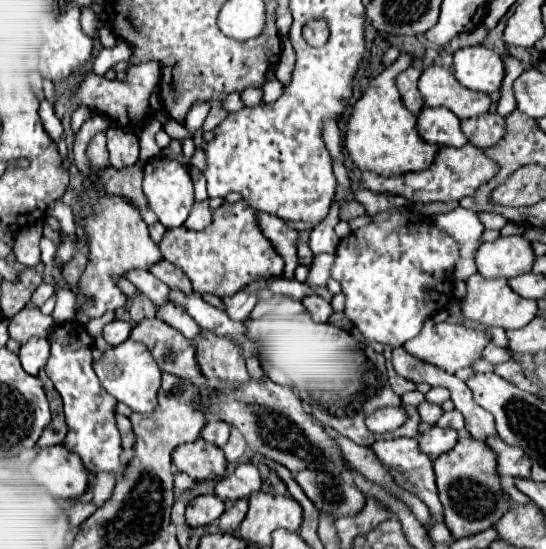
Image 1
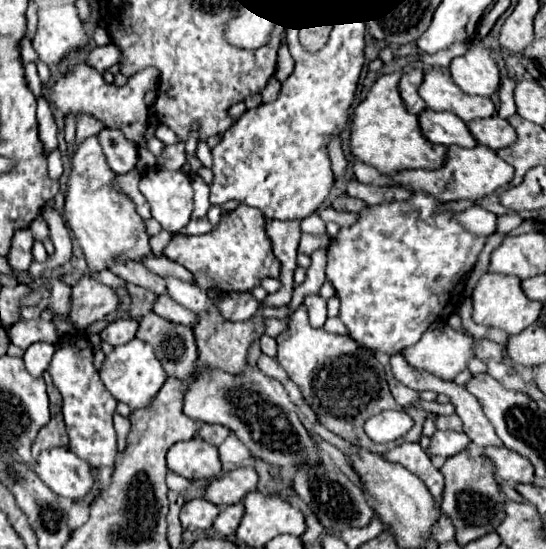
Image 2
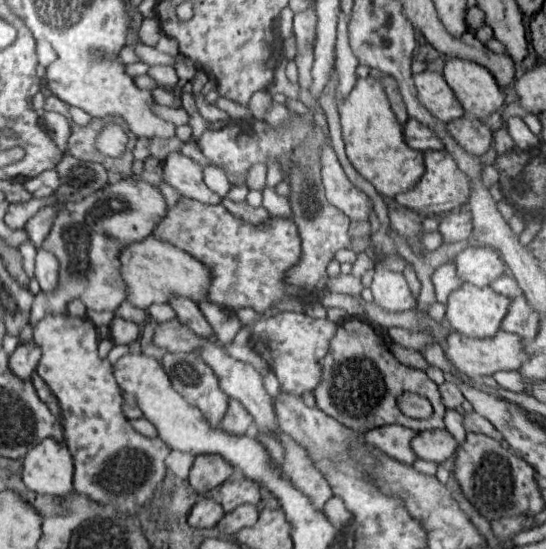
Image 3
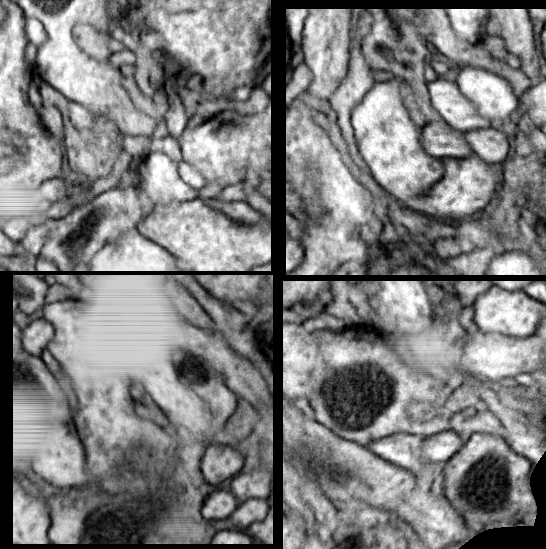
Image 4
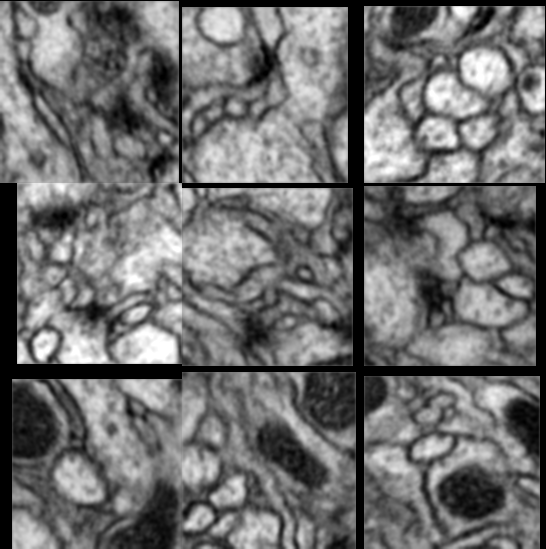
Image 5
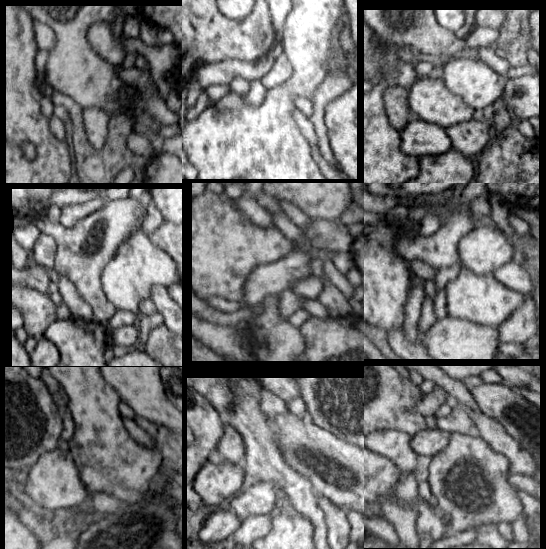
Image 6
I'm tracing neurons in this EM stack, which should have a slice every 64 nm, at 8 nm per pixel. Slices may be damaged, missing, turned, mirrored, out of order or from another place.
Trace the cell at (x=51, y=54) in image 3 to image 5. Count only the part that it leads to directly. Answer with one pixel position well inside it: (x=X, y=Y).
(x=27, y=28)

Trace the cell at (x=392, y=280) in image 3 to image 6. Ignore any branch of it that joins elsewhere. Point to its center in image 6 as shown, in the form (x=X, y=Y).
(x=379, y=281)

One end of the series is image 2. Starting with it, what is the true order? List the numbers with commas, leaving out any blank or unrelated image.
2, 1, 5, 6, 4, 3

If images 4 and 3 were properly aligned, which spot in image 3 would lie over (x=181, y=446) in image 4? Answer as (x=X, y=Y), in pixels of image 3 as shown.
(x=170, y=457)

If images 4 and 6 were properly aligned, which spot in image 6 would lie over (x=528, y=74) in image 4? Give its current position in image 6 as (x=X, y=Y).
(x=514, y=64)

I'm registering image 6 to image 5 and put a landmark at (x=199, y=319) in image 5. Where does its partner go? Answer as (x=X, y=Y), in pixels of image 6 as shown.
(x=202, y=331)

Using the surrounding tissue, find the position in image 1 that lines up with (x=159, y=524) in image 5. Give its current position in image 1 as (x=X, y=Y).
(x=142, y=511)

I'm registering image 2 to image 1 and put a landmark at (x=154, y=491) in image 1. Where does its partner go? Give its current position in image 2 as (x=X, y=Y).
(x=150, y=493)

